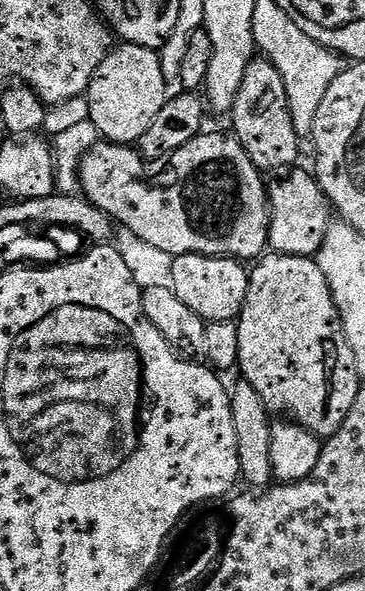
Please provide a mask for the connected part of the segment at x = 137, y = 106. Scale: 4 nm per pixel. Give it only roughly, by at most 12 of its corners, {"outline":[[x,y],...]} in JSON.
{"outline":[[157,50],[109,52],[86,94],[105,142],[135,146],[170,100]]}

